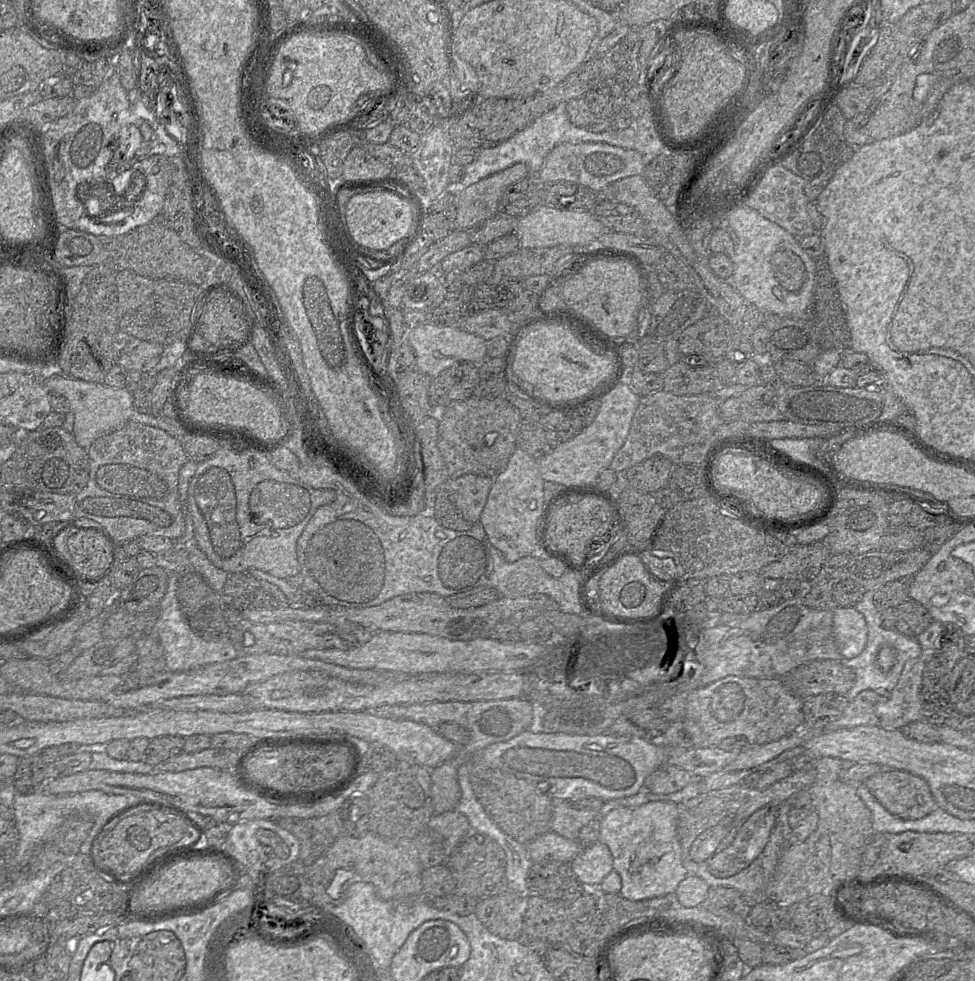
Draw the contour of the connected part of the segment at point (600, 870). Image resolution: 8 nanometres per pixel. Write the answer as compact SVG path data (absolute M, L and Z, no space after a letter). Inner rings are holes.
M597 841L584 845L583 850L570 864L582 884L600 885L613 870L613 857L608 846Z

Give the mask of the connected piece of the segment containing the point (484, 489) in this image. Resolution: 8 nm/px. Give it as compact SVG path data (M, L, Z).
M462 475L445 482L445 488L465 520L478 522L493 483L492 477Z

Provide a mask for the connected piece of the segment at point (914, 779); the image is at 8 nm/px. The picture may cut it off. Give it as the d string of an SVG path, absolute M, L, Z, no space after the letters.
M883 769L864 784L886 810L903 820L923 818L937 807L927 782L907 771Z

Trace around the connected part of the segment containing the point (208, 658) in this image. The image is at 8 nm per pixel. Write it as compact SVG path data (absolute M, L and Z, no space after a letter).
M169 573L166 593L158 605L158 618L154 625L154 632L159 638L165 656L166 670L181 672L196 669L205 665L220 663L238 657L238 652L227 637L204 640L193 632L182 617L177 600L179 573Z

